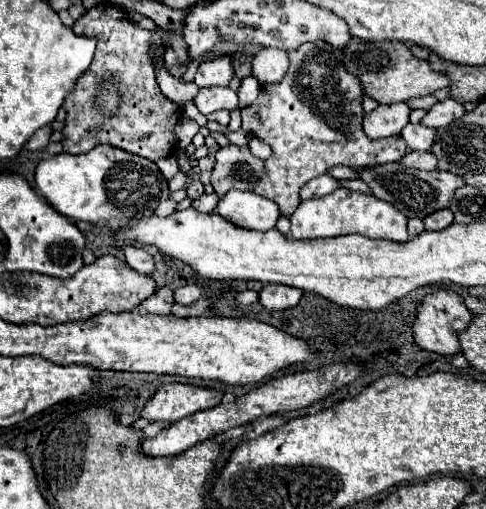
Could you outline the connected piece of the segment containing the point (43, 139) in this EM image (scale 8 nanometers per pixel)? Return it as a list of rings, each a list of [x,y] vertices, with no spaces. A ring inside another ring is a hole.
[[[40,127],[38,131],[34,131],[34,135],[32,135],[32,139],[30,141],[26,141],[26,149],[28,151],[38,151],[38,149],[44,149],[46,145],[48,145],[48,139],[50,139],[50,133],[52,133],[52,127]]]

